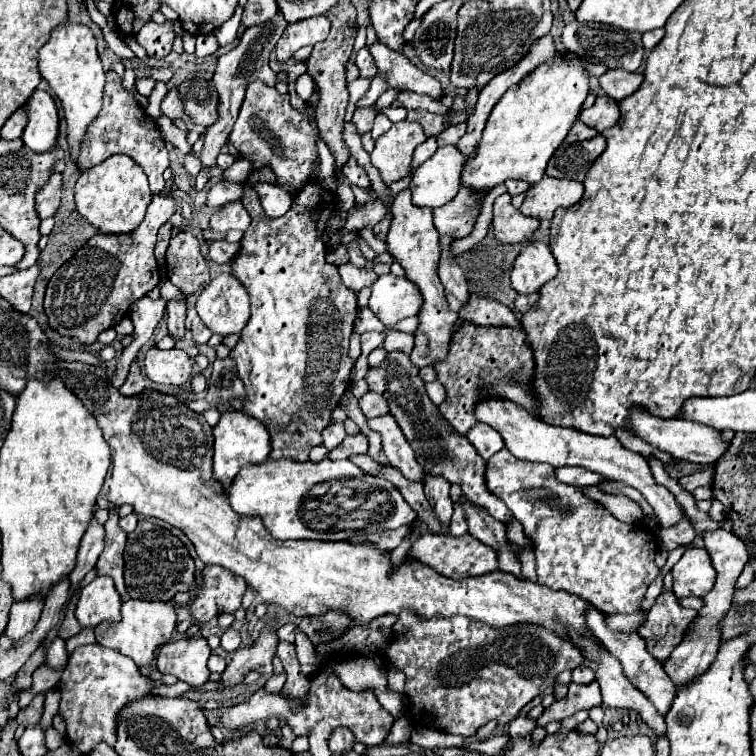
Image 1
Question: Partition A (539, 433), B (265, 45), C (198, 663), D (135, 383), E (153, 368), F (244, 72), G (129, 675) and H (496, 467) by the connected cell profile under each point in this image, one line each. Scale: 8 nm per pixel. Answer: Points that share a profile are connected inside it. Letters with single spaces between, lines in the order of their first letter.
A
B F
C
D
E
G
H

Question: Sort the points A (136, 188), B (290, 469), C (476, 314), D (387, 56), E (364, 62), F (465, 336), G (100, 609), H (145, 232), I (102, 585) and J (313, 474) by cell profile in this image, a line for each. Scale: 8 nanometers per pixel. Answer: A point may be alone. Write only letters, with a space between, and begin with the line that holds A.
A
B J
C
D
E
F
G I
H

